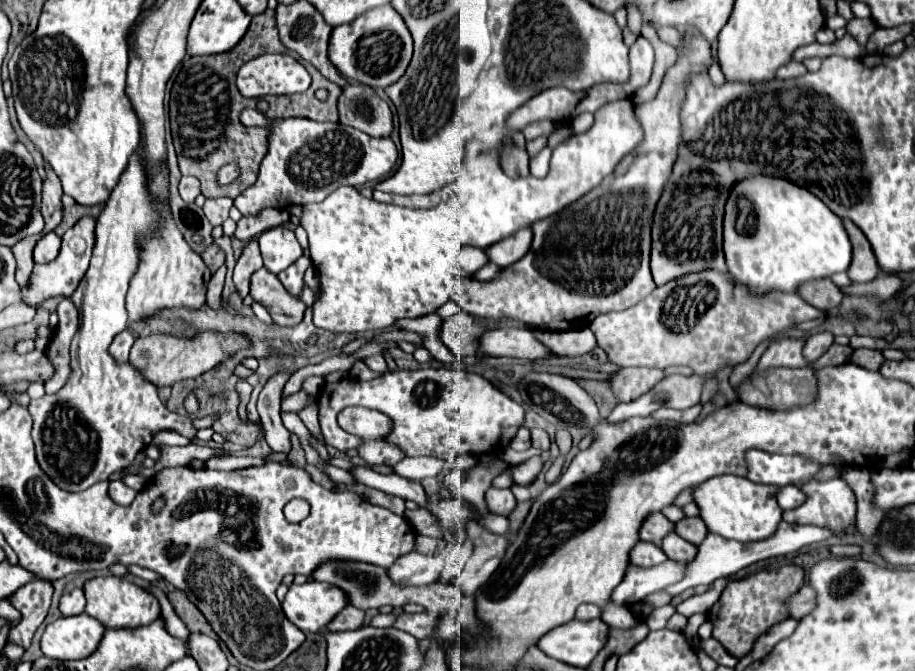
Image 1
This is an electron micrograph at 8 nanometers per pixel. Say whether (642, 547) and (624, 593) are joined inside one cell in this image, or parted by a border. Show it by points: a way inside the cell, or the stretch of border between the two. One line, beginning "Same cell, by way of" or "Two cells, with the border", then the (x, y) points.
Two cells, with the border (630, 564), (635, 564), (635, 566), (648, 568), (655, 567), (657, 566), (657, 564), (662, 564), (663, 562), (665, 562), (665, 560), (668, 559)

